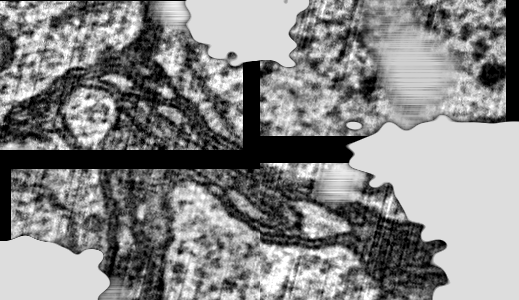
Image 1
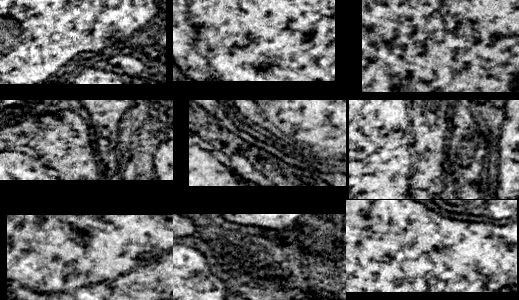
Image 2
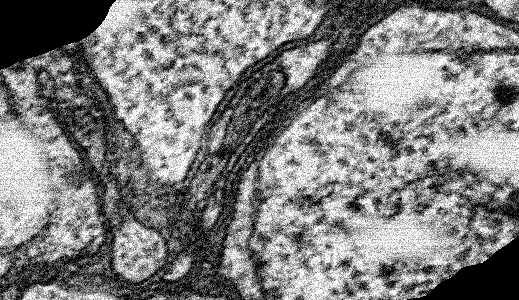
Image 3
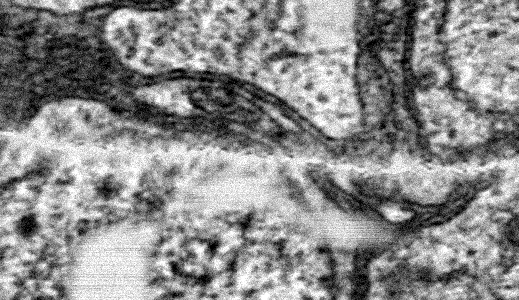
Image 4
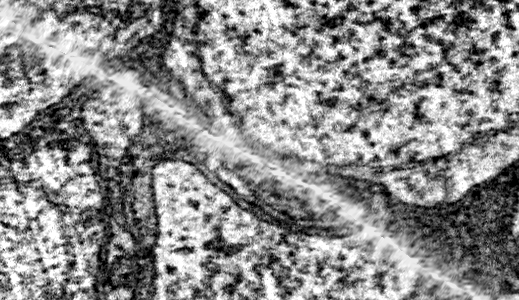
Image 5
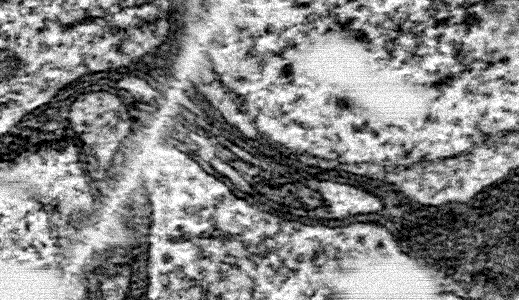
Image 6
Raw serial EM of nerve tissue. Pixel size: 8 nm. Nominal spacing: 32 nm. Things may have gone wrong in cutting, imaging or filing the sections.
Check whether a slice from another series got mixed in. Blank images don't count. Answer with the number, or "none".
none

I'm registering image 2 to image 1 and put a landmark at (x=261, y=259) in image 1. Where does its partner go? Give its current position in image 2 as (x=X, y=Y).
(x=448, y=238)

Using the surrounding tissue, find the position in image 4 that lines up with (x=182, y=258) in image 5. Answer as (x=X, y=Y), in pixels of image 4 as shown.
(x=331, y=43)

